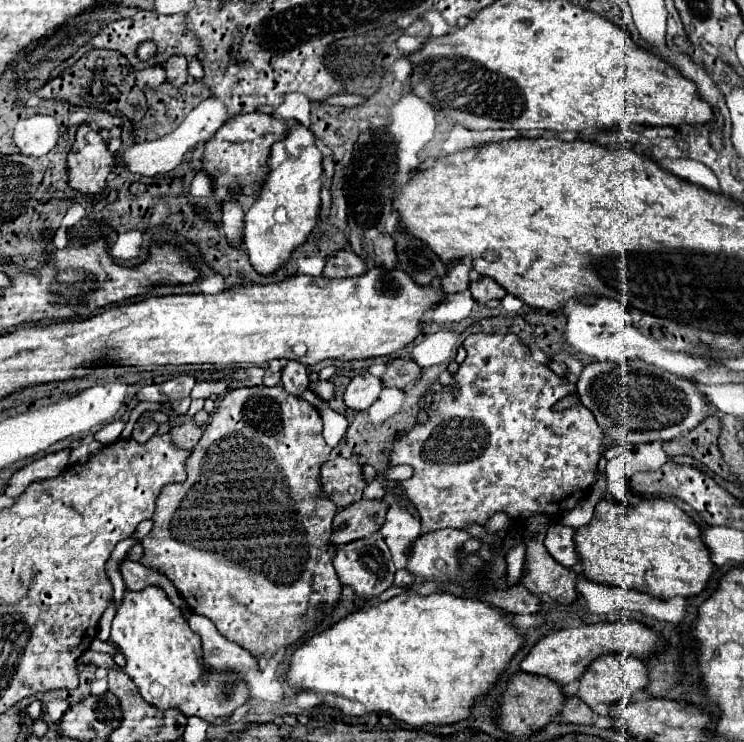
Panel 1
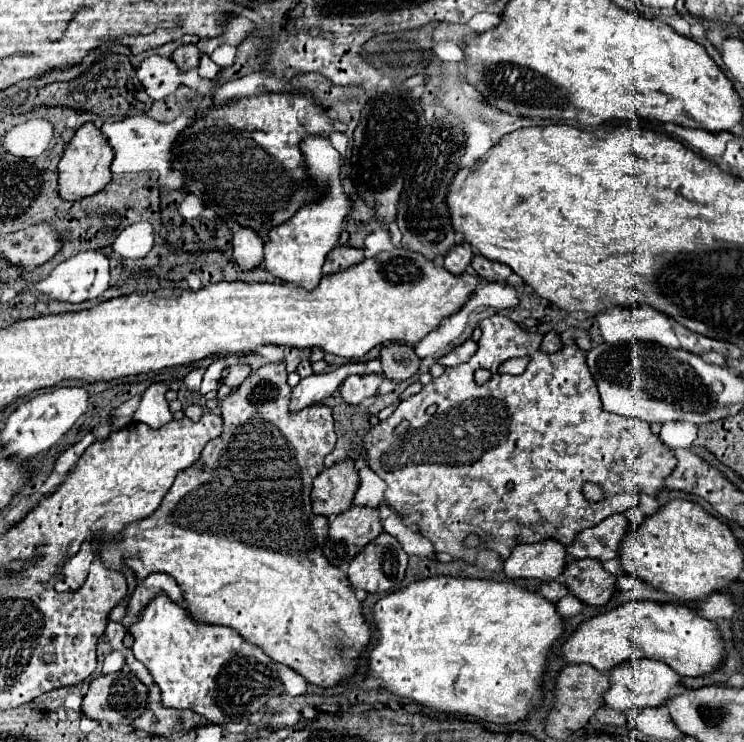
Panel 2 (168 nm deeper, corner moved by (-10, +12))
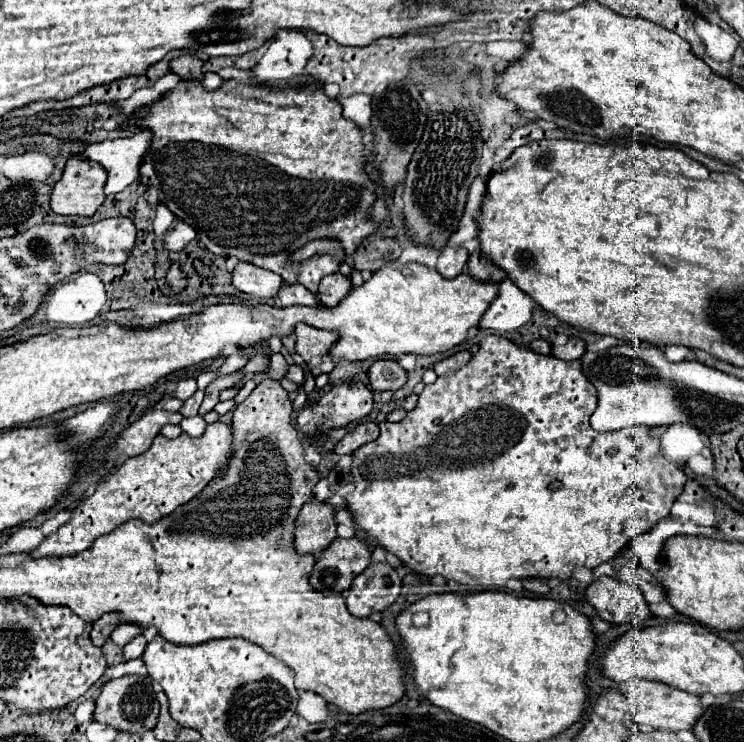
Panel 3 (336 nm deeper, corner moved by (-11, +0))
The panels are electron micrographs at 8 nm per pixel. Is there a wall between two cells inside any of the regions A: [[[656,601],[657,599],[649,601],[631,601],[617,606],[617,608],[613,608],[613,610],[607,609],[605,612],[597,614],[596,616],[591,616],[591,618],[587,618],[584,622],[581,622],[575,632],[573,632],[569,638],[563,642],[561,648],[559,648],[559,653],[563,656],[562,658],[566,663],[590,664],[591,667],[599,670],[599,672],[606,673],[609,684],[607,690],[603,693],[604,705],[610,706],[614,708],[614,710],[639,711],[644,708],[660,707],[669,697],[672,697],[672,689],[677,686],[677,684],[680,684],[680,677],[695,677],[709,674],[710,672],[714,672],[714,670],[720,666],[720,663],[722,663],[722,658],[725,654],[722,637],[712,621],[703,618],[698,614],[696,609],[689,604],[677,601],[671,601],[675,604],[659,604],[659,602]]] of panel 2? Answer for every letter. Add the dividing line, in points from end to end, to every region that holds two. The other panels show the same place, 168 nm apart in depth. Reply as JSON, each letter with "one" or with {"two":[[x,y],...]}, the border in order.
{"A":{"two":[[606,673],[620,661],[631,658],[650,657],[660,659],[666,663],[679,677]]}}

